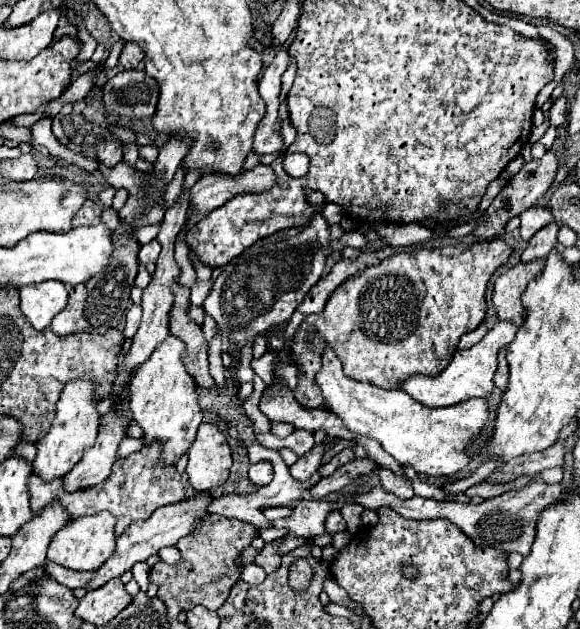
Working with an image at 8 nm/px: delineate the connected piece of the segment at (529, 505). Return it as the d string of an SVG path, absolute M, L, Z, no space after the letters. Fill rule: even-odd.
M533 477L527 485L523 485L521 489L511 489L505 491L497 497L485 499L481 505L461 505L457 501L447 503L447 501L435 501L435 499L423 499L423 497L413 497L413 499L399 499L397 495L385 491L383 487L373 487L367 491L361 491L357 495L351 497L351 503L361 505L365 509L379 509L379 507L391 507L393 511L397 511L399 515L407 517L407 519L449 519L451 523L455 523L469 539L473 539L475 545L487 547L487 545L495 545L507 553L521 553L521 555L529 555L531 551L531 543L535 541L535 519L539 519L539 511L543 511L543 507L551 505L555 499L559 499L563 487L561 483L545 483L541 477Z

